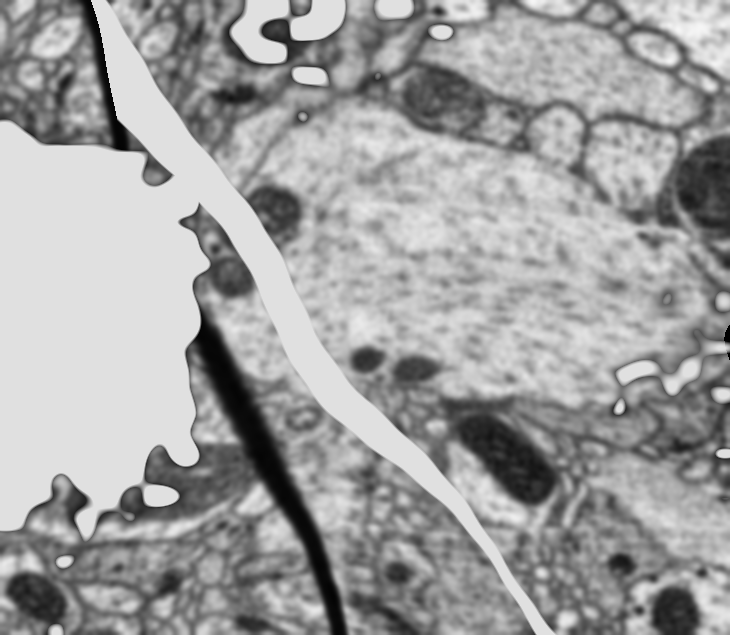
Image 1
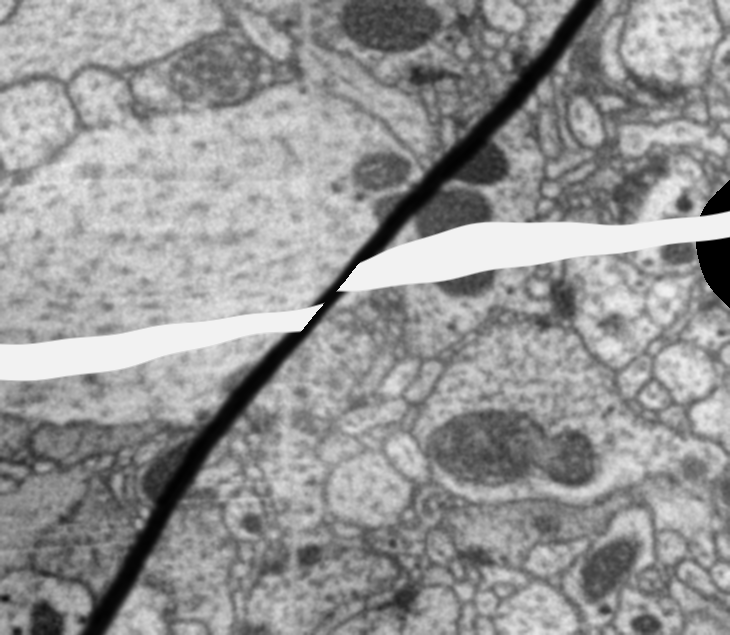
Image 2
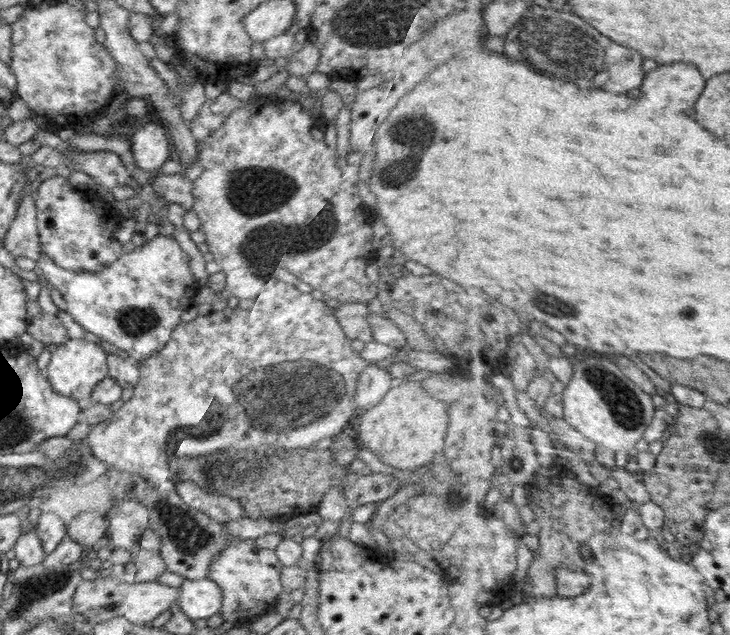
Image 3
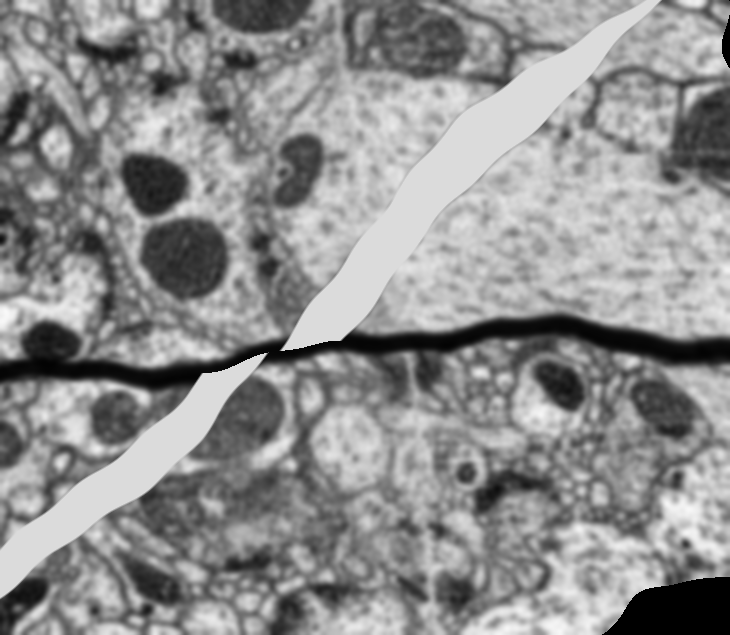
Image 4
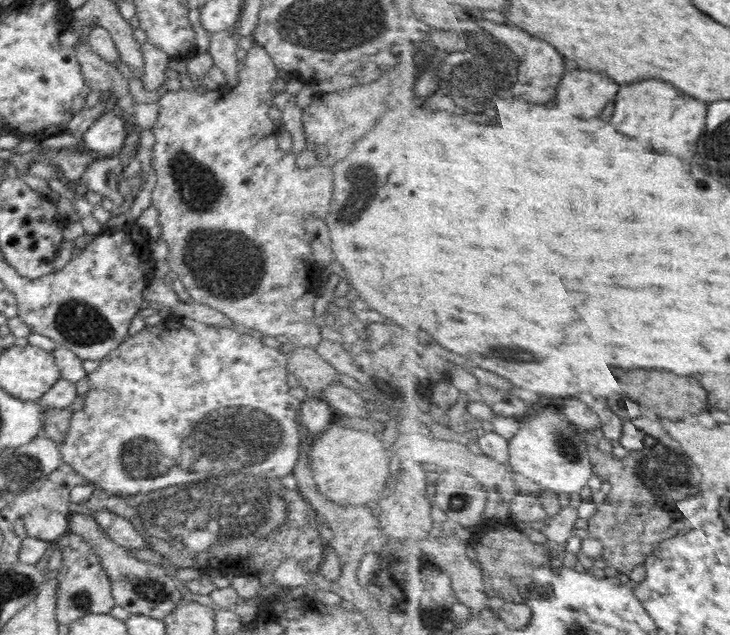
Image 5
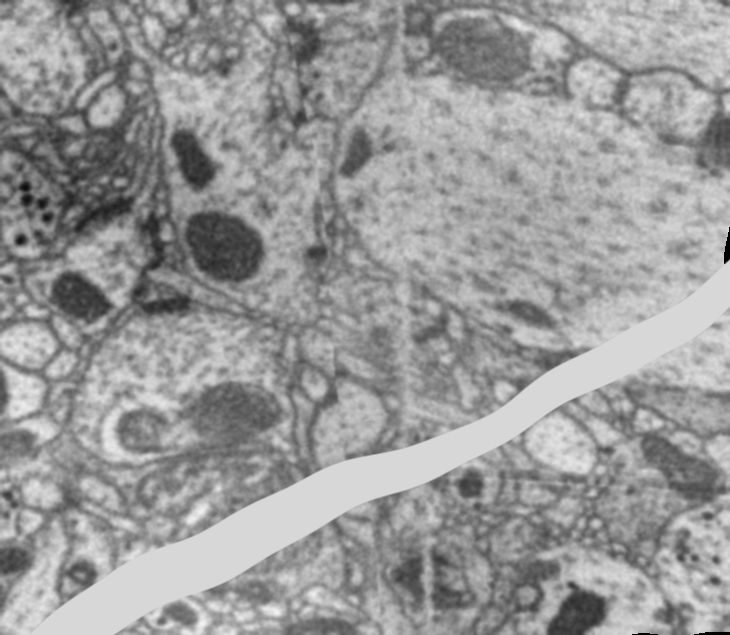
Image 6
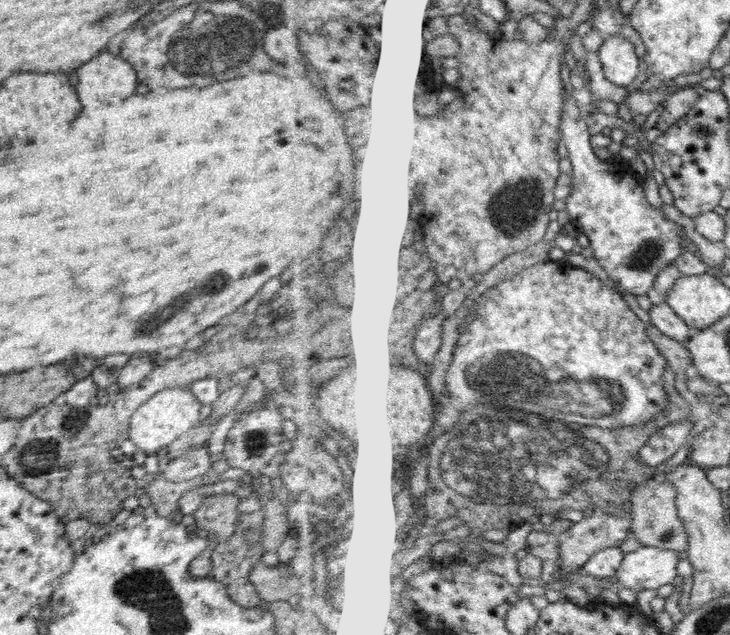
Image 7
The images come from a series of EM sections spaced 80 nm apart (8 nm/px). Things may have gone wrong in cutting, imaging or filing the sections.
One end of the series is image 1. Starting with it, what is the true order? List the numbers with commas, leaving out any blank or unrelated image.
1, 2, 3, 4, 5, 6, 7

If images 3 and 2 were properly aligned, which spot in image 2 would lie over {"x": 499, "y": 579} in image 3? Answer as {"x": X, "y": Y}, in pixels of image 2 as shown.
{"x": 264, "y": 631}

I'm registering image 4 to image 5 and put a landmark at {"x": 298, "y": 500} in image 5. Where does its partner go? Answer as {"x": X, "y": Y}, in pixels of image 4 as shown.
{"x": 308, "y": 485}

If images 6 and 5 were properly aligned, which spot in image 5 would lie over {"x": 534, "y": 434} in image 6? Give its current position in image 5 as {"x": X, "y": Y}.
{"x": 523, "y": 448}

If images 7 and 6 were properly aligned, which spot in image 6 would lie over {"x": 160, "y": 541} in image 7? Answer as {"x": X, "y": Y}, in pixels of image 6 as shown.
{"x": 566, "y": 563}

